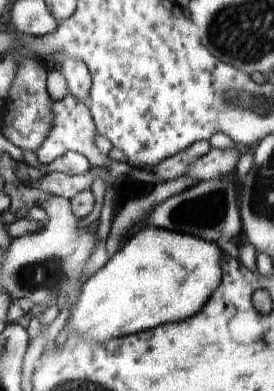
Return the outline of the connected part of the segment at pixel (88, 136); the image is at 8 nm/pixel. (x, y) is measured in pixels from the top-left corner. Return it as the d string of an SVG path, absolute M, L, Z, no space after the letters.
M67 93L61 100L50 104L52 112L51 130L36 152L41 164L51 164L53 160L63 156L68 150L77 151L85 156L98 159L99 150L96 145L96 125L93 122L91 111L85 101L78 101L71 93Z

